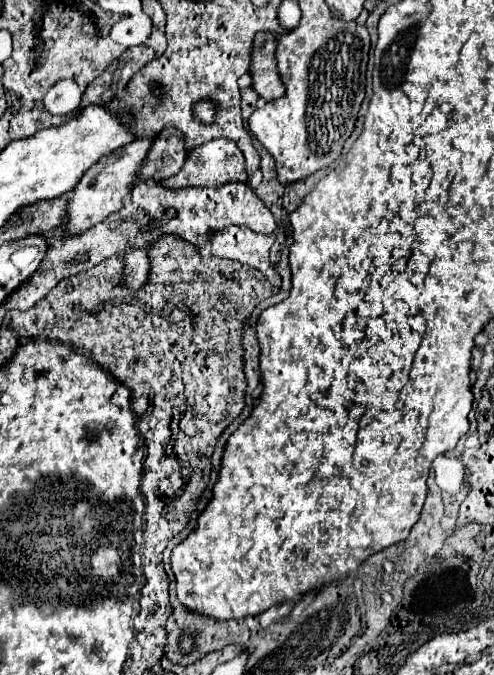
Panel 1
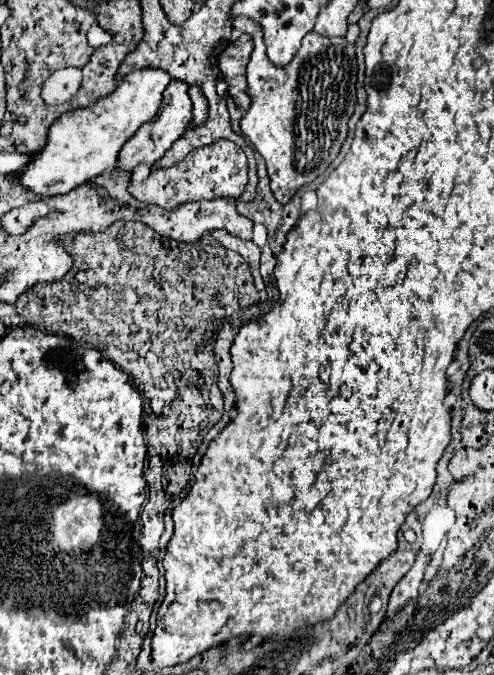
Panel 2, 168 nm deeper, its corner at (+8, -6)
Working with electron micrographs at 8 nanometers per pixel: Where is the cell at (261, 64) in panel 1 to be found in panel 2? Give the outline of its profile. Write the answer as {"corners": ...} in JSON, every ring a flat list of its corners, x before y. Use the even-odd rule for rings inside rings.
{"corners":[[240,35,238,41,232,41,218,55,218,69,222,79,228,83,228,93,240,109,250,107,250,97,246,93,246,65,250,61,250,53,254,49,254,41,248,35]]}

